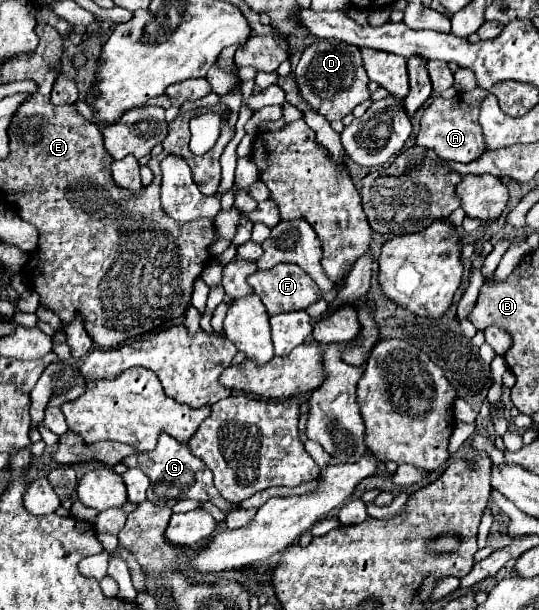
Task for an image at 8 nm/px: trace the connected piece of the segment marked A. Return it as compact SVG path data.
M478 87L472 93L460 93L458 99L456 97L454 99L436 97L424 109L424 115L420 119L420 131L416 135L416 145L434 149L438 153L438 157L446 159L446 161L470 163L470 161L478 159L486 149L486 143L482 139L482 129L478 123L478 107L484 97L486 97L486 91L482 91Z

